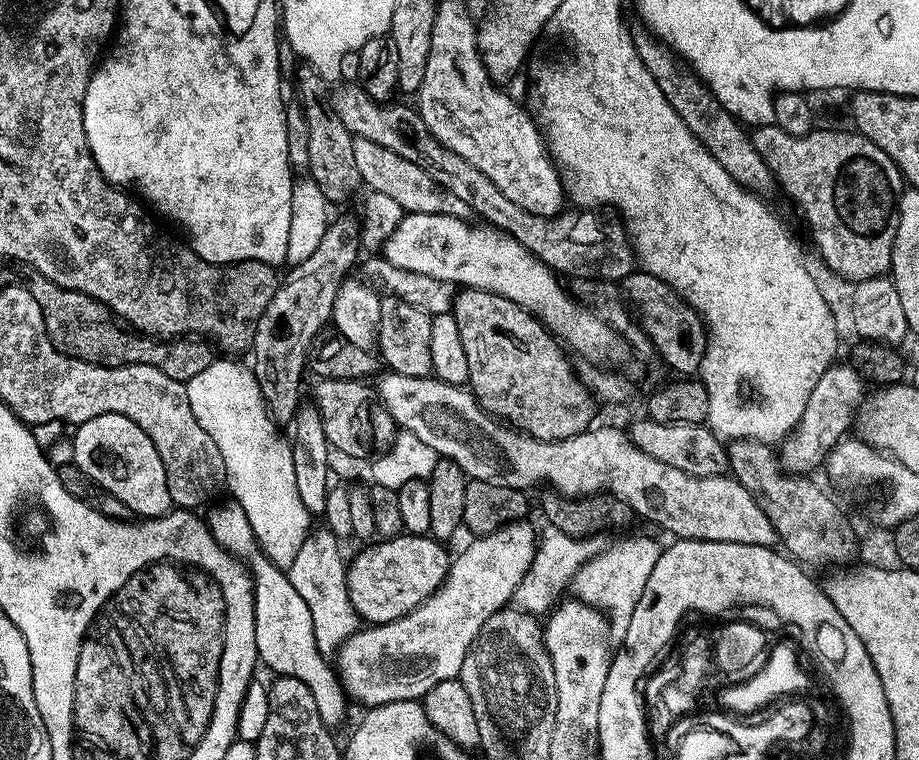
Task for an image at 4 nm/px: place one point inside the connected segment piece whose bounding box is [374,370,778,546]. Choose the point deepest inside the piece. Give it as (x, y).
(447, 417)

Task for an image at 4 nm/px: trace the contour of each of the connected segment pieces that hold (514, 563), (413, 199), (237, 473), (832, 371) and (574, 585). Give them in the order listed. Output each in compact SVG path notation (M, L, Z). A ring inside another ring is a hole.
M527 519L515 520L513 524L503 524L489 536L475 537L471 541L473 544L457 560L455 557L449 563L448 576L442 586L415 610L385 624L361 627L349 640L344 641L340 651L335 653L334 667L345 693L363 706L420 700L440 682L459 677L462 662L466 662L466 654L474 638L478 638L478 630L482 630L486 618L500 611L515 597L526 570L530 570L534 562L538 532L528 523Z
M355 138L352 145L354 163L358 165L361 181L365 185L369 184L367 187L371 191L394 198L394 202L398 202L398 206L403 208L405 213L459 217L465 215L464 203L457 196L446 191L441 184L433 182L432 175L414 166L414 162L406 162L406 158L398 158L394 150L386 150L384 146L378 146L378 142L370 142L367 138Z
M213 359L202 374L194 374L186 382L190 410L194 410L198 426L214 438L226 470L227 491L246 510L250 530L254 530L264 557L274 566L287 570L302 542L306 542L314 518L302 506L302 498L298 498L291 443L276 433L277 425L264 405L255 372L247 363L235 364L232 360L235 359Z
M833 363L832 367L824 371L822 378L818 378L814 390L810 390L810 402L806 402L806 410L802 410L802 418L797 422L794 431L779 445L778 455L780 458L780 466L785 472L791 475L808 476L812 474L812 471L819 464L821 467L827 461L829 452L849 435L847 432L850 432L850 429L853 427L856 413L866 399L866 392L864 393L866 382L860 377L859 370L851 363L840 363Z
M630 536L614 543L610 548L605 547L592 560L588 560L578 570L578 574L572 579L570 585L571 595L584 604L597 608L605 613L608 623L608 636L611 641L622 642L629 629L630 620L633 617L634 608L639 602L646 583L650 580L650 573L654 570L655 563L661 557L663 547L650 536Z

